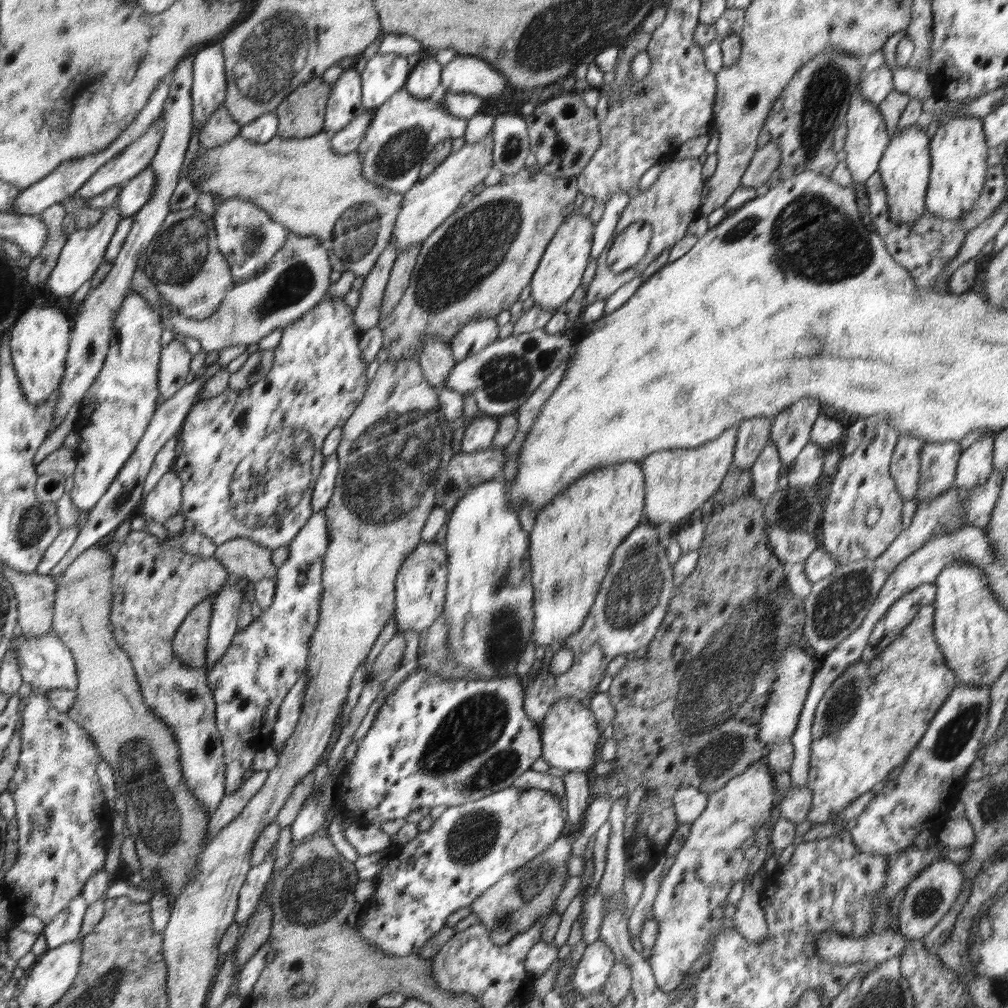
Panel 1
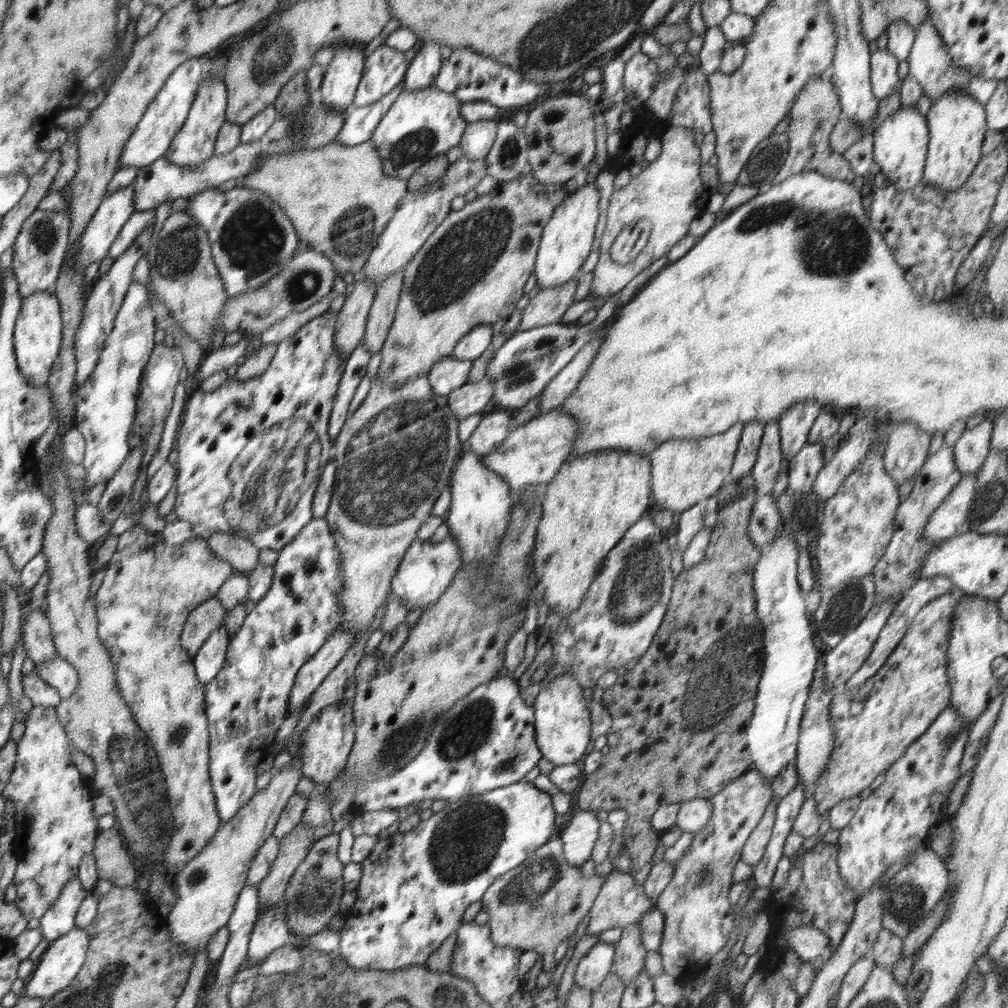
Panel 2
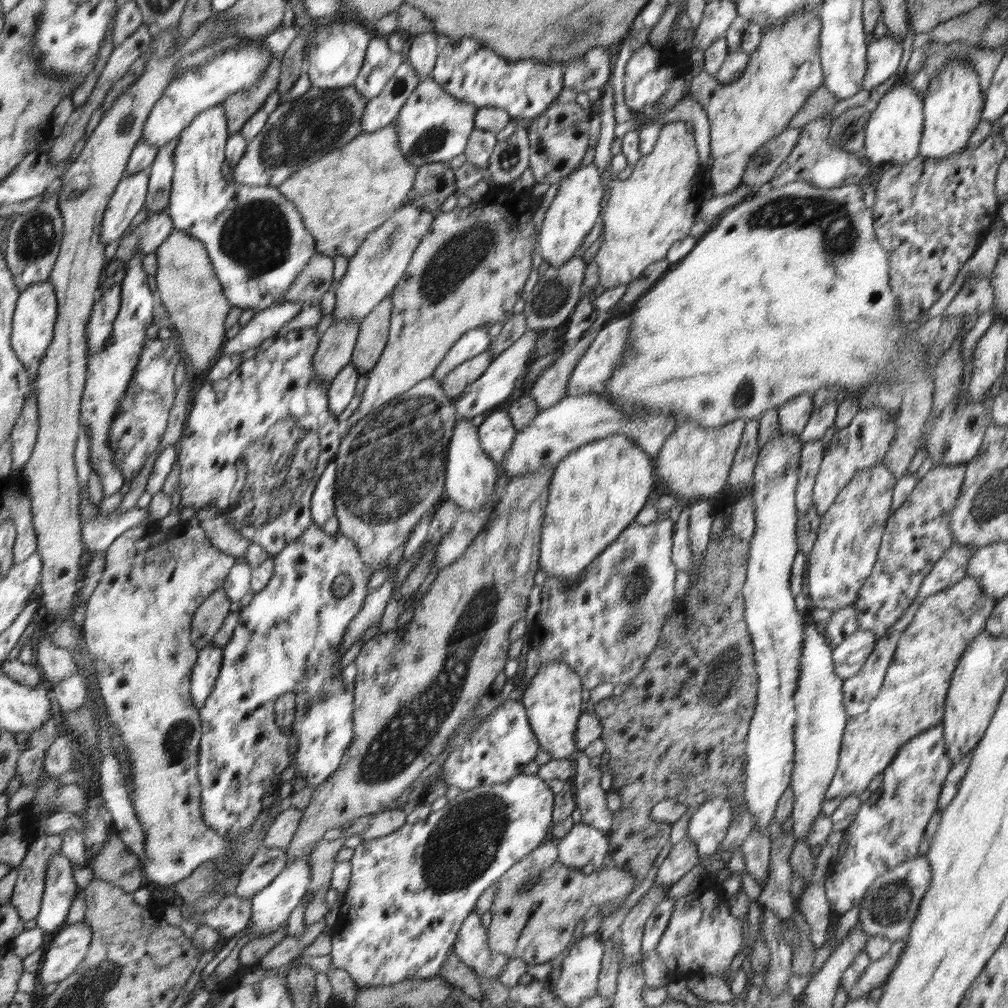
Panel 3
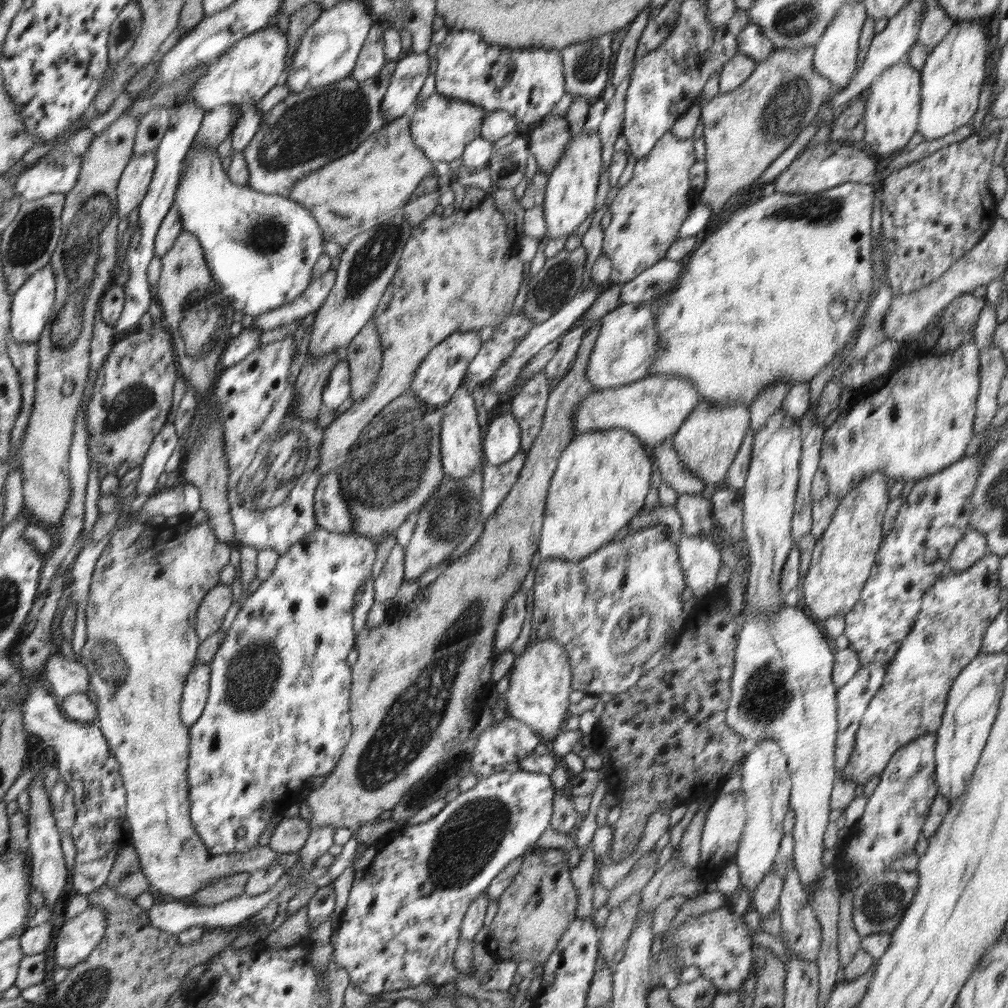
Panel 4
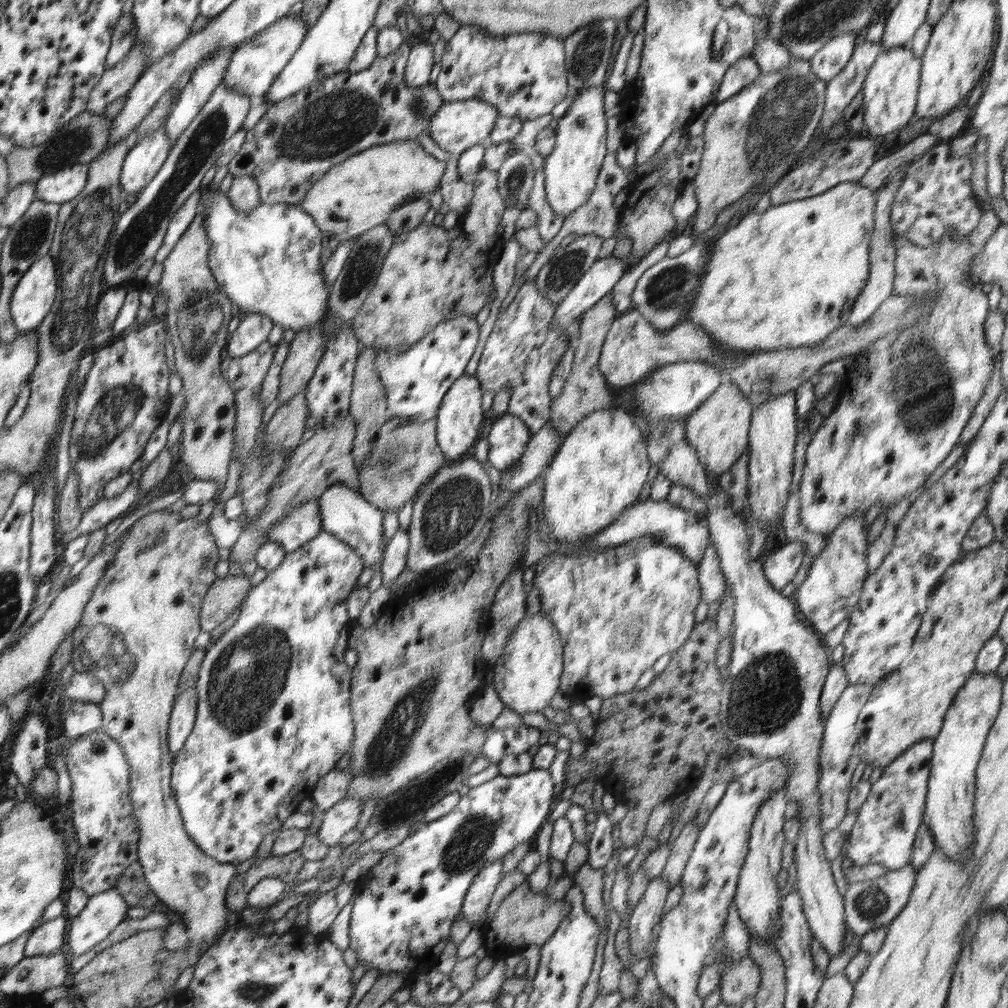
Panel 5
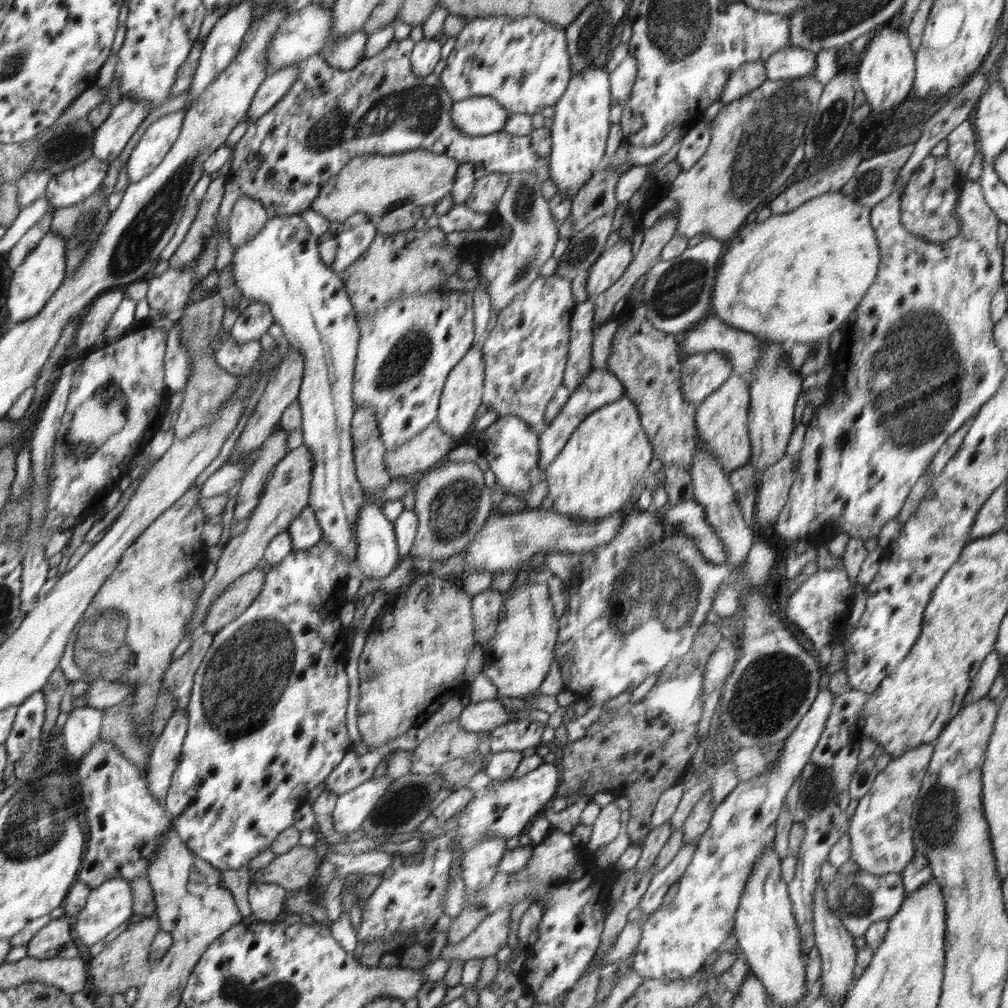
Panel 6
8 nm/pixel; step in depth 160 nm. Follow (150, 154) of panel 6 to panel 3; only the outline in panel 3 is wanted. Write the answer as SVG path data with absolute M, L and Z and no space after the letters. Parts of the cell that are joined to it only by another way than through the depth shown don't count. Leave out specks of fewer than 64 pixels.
M142 170L121 178L102 216L100 242L110 244L124 236L134 217L146 204L150 187L149 171Z

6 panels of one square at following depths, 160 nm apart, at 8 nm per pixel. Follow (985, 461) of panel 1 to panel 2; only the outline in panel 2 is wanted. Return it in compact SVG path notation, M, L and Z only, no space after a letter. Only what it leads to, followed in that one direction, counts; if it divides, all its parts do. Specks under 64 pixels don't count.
M984 416L979 425L965 429L953 446L956 468L963 475L979 471L988 451L991 449L993 416Z

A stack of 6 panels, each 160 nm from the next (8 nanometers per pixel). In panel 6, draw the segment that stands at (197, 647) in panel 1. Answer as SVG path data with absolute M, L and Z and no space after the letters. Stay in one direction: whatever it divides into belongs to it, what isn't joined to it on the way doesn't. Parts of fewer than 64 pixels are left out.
M258 567L240 576L222 596L211 602L201 632L215 634L239 617L254 602L265 583L265 573Z

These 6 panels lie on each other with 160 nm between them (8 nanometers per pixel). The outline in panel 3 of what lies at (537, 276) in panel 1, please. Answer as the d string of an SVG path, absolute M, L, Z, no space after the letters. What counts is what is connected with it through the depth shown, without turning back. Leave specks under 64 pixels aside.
M594 164L578 165L560 181L559 189L545 212L544 221L538 234L538 252L542 260L549 266L558 268L576 256L602 212L600 206L602 199L602 174Z

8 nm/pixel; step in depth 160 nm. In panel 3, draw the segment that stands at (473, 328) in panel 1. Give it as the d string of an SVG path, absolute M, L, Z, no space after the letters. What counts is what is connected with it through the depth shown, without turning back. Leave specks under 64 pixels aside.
M488 327L469 330L453 344L451 350L448 350L447 356L444 356L444 360L438 364L436 372L432 373L431 377L441 385L452 369L482 354L490 347L490 342Z

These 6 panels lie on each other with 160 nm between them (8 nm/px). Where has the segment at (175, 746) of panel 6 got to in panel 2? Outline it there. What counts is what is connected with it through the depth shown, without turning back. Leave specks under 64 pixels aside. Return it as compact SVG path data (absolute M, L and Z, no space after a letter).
M221 623L195 655L197 679L204 685L215 679L222 670L227 660L231 637L226 624Z

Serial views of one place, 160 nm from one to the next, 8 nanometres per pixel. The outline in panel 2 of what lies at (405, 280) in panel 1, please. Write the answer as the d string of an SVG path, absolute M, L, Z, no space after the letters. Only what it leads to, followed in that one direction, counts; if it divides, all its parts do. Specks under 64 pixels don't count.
M403 272L393 273L377 288L363 336L363 347L370 350L371 355L381 350L393 323L404 284Z

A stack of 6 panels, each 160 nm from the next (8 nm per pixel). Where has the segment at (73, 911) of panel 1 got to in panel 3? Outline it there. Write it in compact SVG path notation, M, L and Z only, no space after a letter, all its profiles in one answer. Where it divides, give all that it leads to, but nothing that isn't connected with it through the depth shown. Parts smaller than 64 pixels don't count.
M56 855L47 868L42 910L36 920L38 927L46 934L60 930L66 924L72 901L76 899L76 883L70 859Z

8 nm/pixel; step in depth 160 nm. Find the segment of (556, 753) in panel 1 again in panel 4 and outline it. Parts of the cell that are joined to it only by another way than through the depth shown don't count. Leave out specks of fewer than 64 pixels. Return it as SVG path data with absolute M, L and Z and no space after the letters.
M554 639L529 642L524 653L515 657L509 671L509 688L505 693L508 716L528 724L540 739L552 742L560 736L569 718L569 696L573 691L571 684L571 666L562 645Z

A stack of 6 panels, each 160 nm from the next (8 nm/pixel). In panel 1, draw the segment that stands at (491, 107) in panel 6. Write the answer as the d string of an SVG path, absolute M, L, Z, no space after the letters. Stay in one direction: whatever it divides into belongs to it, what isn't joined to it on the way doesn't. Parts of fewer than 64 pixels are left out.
M401 88L376 108L375 114L369 122L367 133L356 150L361 158L363 177L369 183L403 194L419 182L419 170L423 160L439 142L463 137L467 127L467 119L452 116L441 105L440 99L439 95L421 99L412 96L406 89Z

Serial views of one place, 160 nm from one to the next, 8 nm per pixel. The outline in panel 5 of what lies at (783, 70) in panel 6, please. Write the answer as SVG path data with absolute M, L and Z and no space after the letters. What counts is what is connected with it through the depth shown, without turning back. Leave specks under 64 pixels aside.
M770 36L763 38L761 42L753 48L750 56L758 63L761 73L770 72L771 70L781 70L789 66L796 58L789 50L782 46L778 39Z

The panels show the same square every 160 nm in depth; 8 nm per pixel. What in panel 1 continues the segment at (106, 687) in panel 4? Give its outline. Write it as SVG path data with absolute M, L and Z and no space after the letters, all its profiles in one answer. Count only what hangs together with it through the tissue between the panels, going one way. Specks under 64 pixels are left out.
M139 530L130 531L120 546L120 549L116 552L115 561L113 562L110 588L116 588L116 608L112 608L112 624L116 624L116 640L120 640L120 644L124 644L124 648L128 648L128 652L132 652L132 660L136 660L136 673L140 687L142 687L142 693L144 694L146 704L151 706L152 710L155 710L155 714L163 718L163 720L167 722L170 730L175 732L177 742L180 744L181 764L183 764L183 773L185 780L187 780L188 787L194 791L194 795L204 804L204 808L208 808L214 813L218 808L218 804L220 804L220 800L224 798L226 783L225 756L224 749L222 749L223 736L218 733L218 728L216 727L216 704L207 681L207 670L192 667L182 668L182 661L178 660L178 657L173 651L173 640L182 621L188 616L188 613L197 604L202 603L203 600L208 599L209 596L218 593L230 578L230 573L227 571L227 567L213 556L210 558L202 558L195 554L183 553L181 550L168 550L168 552L166 552L166 546L150 546L150 548L146 548L144 552L140 550L140 554L138 554L138 540L146 540L146 538L140 538Z

